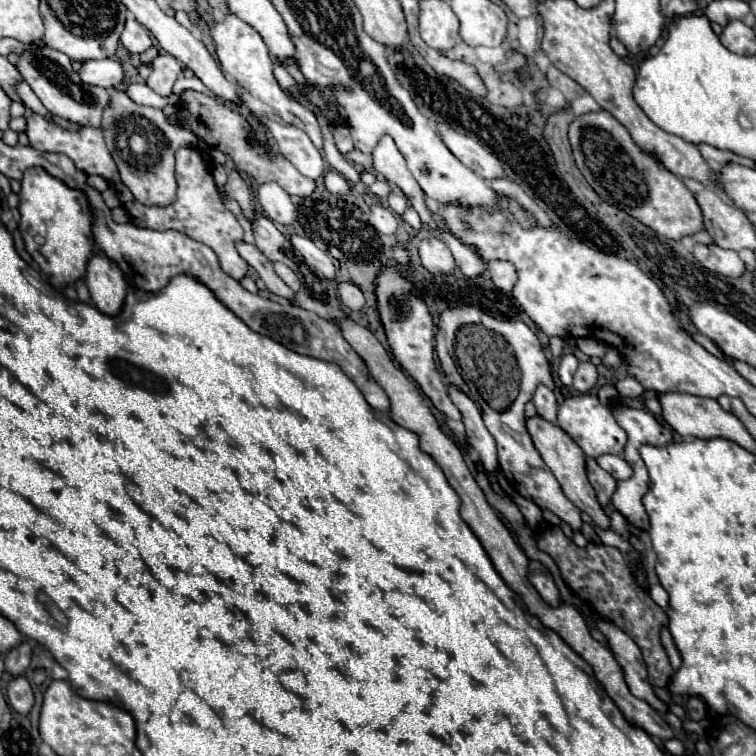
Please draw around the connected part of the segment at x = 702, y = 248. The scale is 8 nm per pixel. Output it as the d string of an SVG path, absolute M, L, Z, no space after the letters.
M695 244L693 256L711 272L723 274L723 276L741 276L745 270L743 260L733 250L723 250L717 244Z

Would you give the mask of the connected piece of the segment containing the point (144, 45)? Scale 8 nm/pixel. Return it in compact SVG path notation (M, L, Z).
M127 16L127 22L125 22L125 30L121 34L121 42L123 46L129 50L129 52L135 52L135 54L143 54L145 50L151 48L151 36L149 36L149 30L143 28L141 24L137 24L135 16Z

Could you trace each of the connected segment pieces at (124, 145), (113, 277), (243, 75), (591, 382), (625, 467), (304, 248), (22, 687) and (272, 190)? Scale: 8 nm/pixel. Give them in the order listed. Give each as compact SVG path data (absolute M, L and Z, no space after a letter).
M111 90L113 102L103 114L103 136L107 148L119 168L121 182L131 190L133 198L143 206L169 206L177 198L175 152L179 148L195 148L197 136L189 130L175 128L157 108L139 106L125 92Z
M95 254L89 260L85 284L97 310L107 316L117 316L117 312L121 312L127 296L127 282L123 272L109 262L107 256Z
M235 14L225 16L221 22L211 22L209 30L211 30L211 38L215 42L215 52L217 52L217 58L219 58L223 72L229 74L231 78L235 78L255 98L259 98L261 102L271 106L273 112L279 114L287 124L293 124L293 126L305 130L309 134L309 138L313 140L313 144L321 150L323 148L323 134L321 134L321 126L319 126L315 114L309 112L299 102L285 96L285 92L281 90L281 86L277 84L277 80L273 76L273 62L269 58L269 50L267 50L263 38L259 36L259 32L253 30L243 20L239 20Z
M581 362L577 372L573 374L573 388L581 394L589 392L597 384L597 370L591 362Z
M611 454L599 456L599 458L597 458L597 464L599 464L603 470L607 470L615 480L627 480L627 478L633 474L631 466L629 466L621 456L611 456Z
M291 234L291 236L289 236L289 242L291 242L291 246L293 246L297 252L303 254L305 264L307 264L313 272L323 274L323 276L329 278L329 280L335 276L335 266L333 266L333 262L331 262L331 258L329 258L325 252L321 252L309 238L299 236L299 234Z
M25 676L11 678L11 682L7 686L7 698L9 698L9 704L19 714L29 714L29 710L33 708L33 692L31 692L31 686Z
M261 184L257 190L257 200L275 224L289 226L295 220L295 206L291 202L291 196L279 184Z

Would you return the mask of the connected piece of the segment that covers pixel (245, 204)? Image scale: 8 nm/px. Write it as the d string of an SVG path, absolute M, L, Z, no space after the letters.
M229 172L229 178L225 182L225 186L217 188L219 194L225 194L227 198L235 200L241 206L241 212L245 216L245 220L253 222L255 220L255 210L253 210L253 200L251 200L251 192L245 184L245 180L239 176L239 172Z

